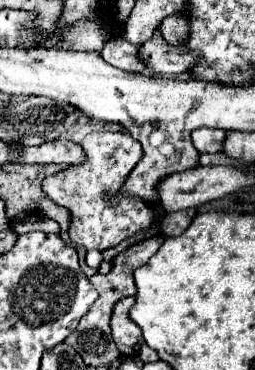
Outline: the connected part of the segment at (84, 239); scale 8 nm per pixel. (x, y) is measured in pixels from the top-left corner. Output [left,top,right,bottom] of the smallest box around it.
[43,131,153,251]

